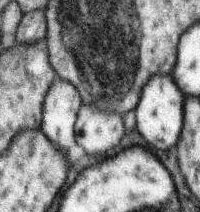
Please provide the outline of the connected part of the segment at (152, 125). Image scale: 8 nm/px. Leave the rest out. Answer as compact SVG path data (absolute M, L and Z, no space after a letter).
M171 74L153 75L145 83L144 89L134 109L136 129L142 137L142 144L148 149L168 151L172 145L177 145L180 121L182 121L182 91Z

